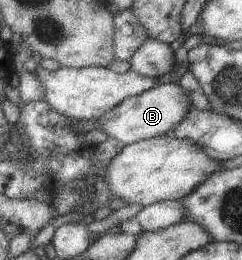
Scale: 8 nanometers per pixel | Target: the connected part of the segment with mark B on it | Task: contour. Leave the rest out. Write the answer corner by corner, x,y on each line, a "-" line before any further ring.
165,80
159,87
142,93
141,95
130,97
109,113
103,115
103,119
98,119
100,127
111,137
121,140
129,145
146,139
167,136
175,127
179,127
191,113
195,105
191,97
187,94
187,89
181,87
175,81

